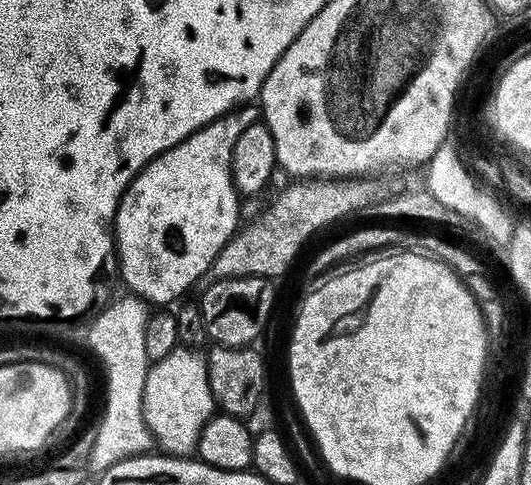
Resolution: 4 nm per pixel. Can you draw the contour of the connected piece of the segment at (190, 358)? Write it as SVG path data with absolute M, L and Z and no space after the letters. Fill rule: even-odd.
M177 347L162 359L151 362L144 374L140 407L155 448L164 455L188 457L196 448L202 427L214 413L204 357L191 348Z

